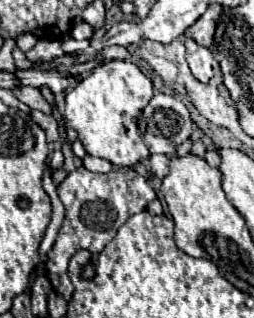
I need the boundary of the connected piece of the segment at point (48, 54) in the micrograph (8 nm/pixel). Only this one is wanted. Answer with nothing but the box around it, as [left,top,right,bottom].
[26,39,66,63]

